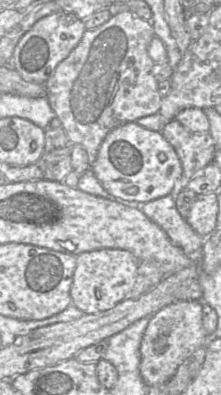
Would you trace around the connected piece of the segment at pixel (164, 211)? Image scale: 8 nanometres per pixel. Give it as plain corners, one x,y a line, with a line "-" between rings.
164,196
156,200
151,200
141,205
142,212
153,222
155,222
169,237
173,244
179,247
187,256
197,260
197,255
203,246
205,238
197,234
192,227
182,218
172,196

